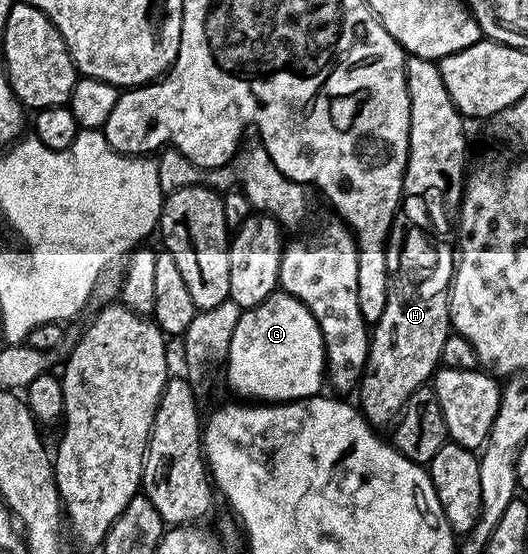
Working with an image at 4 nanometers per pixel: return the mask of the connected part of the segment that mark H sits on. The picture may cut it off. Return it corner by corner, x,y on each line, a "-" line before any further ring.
420,237
417,241
404,241
397,247
396,253
394,249
394,256
388,263
388,298
386,299
386,311
382,311
382,319
374,322
374,328
370,333
370,344
368,347
368,363
366,372
358,386
358,394
360,393
360,401
358,400
358,408
364,414
368,424
373,427
381,427
387,423
395,422
396,418
400,416
400,410
404,408
406,399
410,399
412,392
418,387
422,387
435,374
440,365
440,356
442,355
442,343
446,343
448,334
450,332
450,322
448,320
448,291
452,287
452,274
454,272
454,249
447,244
444,239
431,239
427,241
426,238

